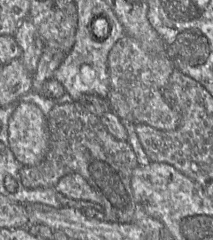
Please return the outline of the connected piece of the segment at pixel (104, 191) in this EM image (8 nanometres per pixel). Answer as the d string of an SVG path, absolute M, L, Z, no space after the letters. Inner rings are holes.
M78 101L56 104L47 120L50 134L49 151L40 164L24 166L20 170L22 184L29 189L55 187L63 176L79 174L93 188L103 204L74 200L56 192L56 199L61 207L81 211L90 207L104 213L105 221L131 223L137 205L131 188L131 177L139 164L130 144L113 137L100 118L86 110Z

